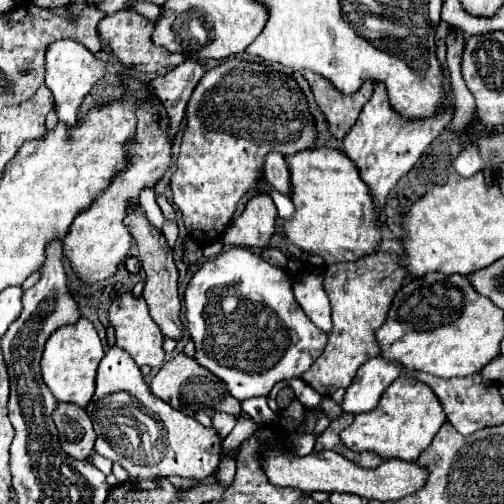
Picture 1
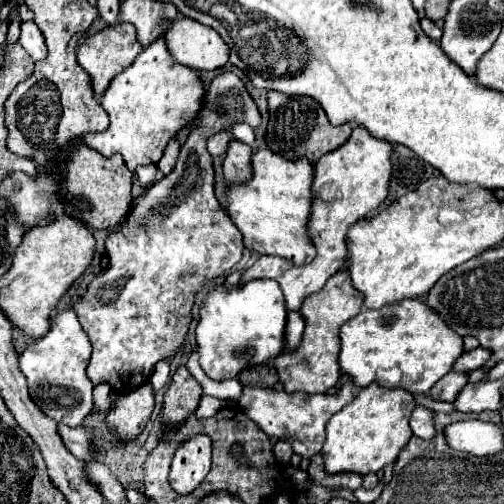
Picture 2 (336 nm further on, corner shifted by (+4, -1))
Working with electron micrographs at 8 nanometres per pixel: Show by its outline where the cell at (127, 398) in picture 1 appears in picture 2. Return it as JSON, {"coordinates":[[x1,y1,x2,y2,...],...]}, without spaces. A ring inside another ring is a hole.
{"coordinates":[[198,434,182,442,172,458,170,486,178,494,190,494,210,470,212,440,206,434]]}

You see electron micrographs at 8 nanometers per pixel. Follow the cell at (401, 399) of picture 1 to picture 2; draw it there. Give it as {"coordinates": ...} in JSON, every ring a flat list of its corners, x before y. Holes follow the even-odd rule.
{"coordinates":[[376,382,360,388,358,394,360,396,350,402,350,406,344,406,334,418,330,418,326,426,322,458,324,470,328,470,328,474,358,472,360,476,366,476,370,472,378,472,392,464,412,438,410,414,416,408,414,394,406,392,404,388,386,388]]}

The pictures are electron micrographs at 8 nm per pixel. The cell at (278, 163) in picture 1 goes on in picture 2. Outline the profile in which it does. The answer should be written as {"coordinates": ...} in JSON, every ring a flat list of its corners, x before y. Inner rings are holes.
{"coordinates":[[218,132,208,140,208,150,212,156,224,156,228,150,228,144,234,140,230,132]]}

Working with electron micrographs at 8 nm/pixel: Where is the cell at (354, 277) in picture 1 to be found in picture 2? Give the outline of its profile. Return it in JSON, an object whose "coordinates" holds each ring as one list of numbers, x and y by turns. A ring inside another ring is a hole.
{"coordinates":[[346,268,336,272,320,292,310,294,304,300,304,304,300,308,300,314,306,320,306,330,304,330,304,336,302,336,302,344,294,352,280,354,274,360,278,378,284,384,286,392,320,394,320,392,326,392,326,390,334,388,340,382,340,378,342,378,342,370,340,370,340,364,338,364,340,328,342,328,344,322,354,318,362,310,362,306,364,306,364,296,352,286,350,272]]}

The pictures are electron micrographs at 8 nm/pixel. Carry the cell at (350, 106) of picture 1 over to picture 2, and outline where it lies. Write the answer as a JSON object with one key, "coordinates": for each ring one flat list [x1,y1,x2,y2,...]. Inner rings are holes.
{"coordinates":[[268,92,268,102,270,102,270,122,266,130,266,144,272,152,282,154,288,160,296,160,300,156,306,156,312,164,326,152,336,150,342,146,350,132,350,124,340,124,332,126,330,120,326,118,326,112,322,110,320,102,308,96,288,96,282,92]]}

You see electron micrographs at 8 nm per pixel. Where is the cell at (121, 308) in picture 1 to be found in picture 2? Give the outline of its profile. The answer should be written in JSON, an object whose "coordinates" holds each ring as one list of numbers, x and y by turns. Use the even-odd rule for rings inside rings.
{"coordinates":[[224,72,212,80,208,92,204,94,202,108,192,122,196,124,196,128,182,144,176,168,158,184,152,184,152,188,148,188,136,200,136,206,132,206,120,230,108,236,106,252,110,266,104,274,94,278,94,282,88,286,88,292,82,296,82,302,74,304,78,320,82,320,82,326,90,334,90,342,94,348,88,366,88,378,94,384,110,382,112,390,122,394,148,380,154,364,162,358,172,358,184,342,192,320,190,310,194,304,194,294,206,280,228,274,232,266,242,258,242,236,214,196,212,156,206,150,206,142,212,134,228,130,232,124,238,122,250,124,256,130,262,122,262,116,242,80,232,72]]}

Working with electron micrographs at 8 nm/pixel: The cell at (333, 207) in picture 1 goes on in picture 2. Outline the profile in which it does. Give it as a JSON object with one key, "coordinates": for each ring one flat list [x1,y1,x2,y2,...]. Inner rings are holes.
{"coordinates":[[262,148,252,156,254,176,246,184,228,186,228,214,242,232,244,246,258,254,272,254,292,260,294,264,310,264,316,256,316,246,308,234,310,208,314,202,312,180,314,166,308,158,286,160,270,148]]}

